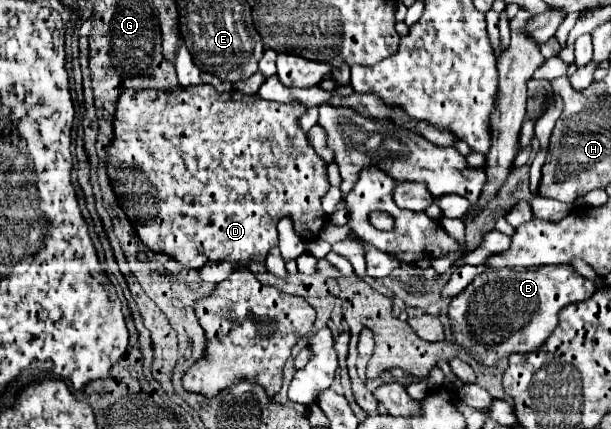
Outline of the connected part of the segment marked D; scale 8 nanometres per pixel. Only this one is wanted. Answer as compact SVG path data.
M198 84L198 86L194 86L194 88L176 88L176 90L166 90L166 92L162 92L162 90L130 90L130 88L122 90L122 94L120 94L120 98L118 98L118 104L116 104L114 144L108 148L108 176L110 176L110 182L112 182L112 186L114 186L114 192L116 192L116 196L118 196L118 202L120 202L120 206L122 206L122 210L124 210L126 216L136 224L136 232L138 232L140 240L144 242L144 246L148 246L148 248L154 250L154 252L164 252L164 254L168 254L168 256L180 260L182 264L186 264L186 266L190 266L190 268L202 268L202 266L208 264L208 262L222 262L222 260L234 260L234 262L242 262L244 266L248 266L248 260L264 260L266 254L270 252L270 248L278 246L276 224L278 224L278 220L284 218L284 216L290 216L290 218L294 220L294 228L296 228L296 232L300 234L302 240L316 240L316 238L318 238L318 232L322 230L322 226L324 226L326 220L328 220L326 214L324 214L324 210L322 210L322 206L320 206L320 200L322 200L322 196L330 190L330 182L328 182L328 176L326 176L326 164L322 162L322 158L318 158L318 154L314 154L314 148L306 142L306 134L304 134L304 132L300 130L300 126L298 126L298 118L304 114L304 110L306 110L306 108L304 108L302 104L298 104L298 102L288 102L288 104L268 102L268 100L262 100L260 96L246 96L246 94L240 94L240 92L234 92L234 94L232 94L232 92L224 92L224 94L220 94L220 92L216 92L214 86L206 86L206 84Z

